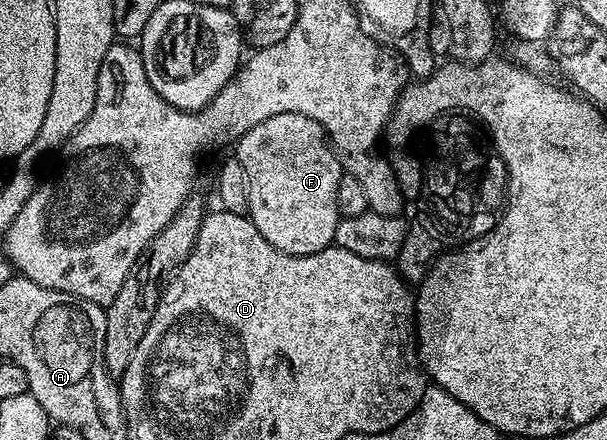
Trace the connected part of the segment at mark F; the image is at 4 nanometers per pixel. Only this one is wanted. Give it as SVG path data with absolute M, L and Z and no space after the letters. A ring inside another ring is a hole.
M278 114L253 124L245 136L241 136L233 150L241 168L245 168L249 188L247 214L251 223L277 248L286 254L316 254L332 245L339 223L337 208L337 184L343 179L343 165L335 147L331 145L323 126L309 116L300 114Z

